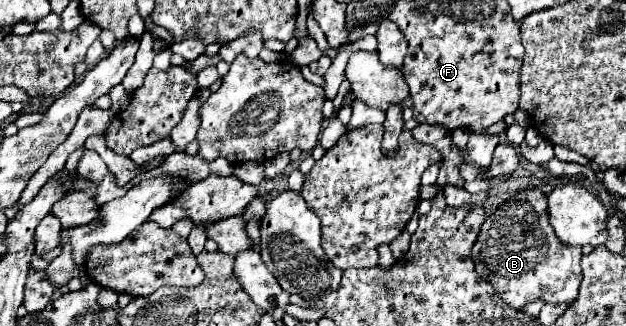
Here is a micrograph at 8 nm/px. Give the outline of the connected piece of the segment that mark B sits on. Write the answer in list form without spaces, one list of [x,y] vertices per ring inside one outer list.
[[[523,189],[491,213],[471,249],[475,271],[493,285],[509,307],[521,309],[537,299],[559,305],[571,303],[581,285],[581,247],[563,245],[547,221],[547,199],[541,189]]]

